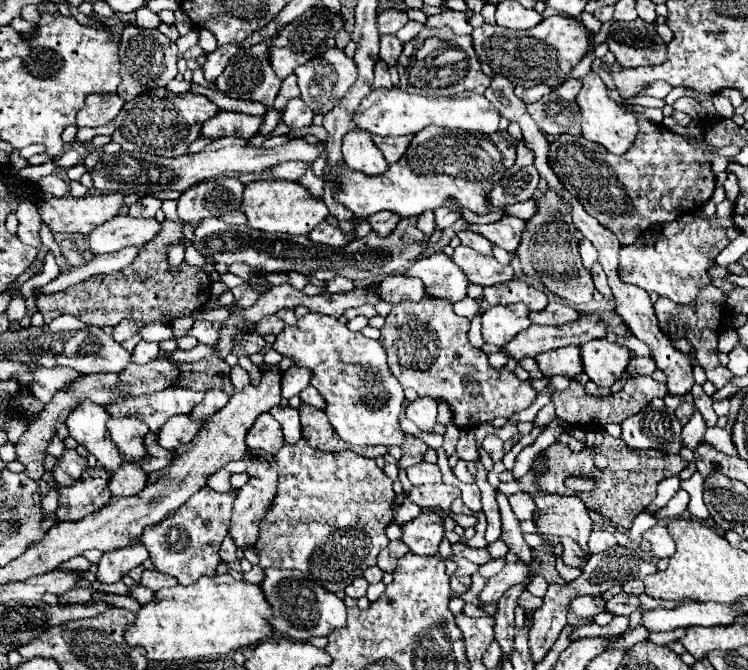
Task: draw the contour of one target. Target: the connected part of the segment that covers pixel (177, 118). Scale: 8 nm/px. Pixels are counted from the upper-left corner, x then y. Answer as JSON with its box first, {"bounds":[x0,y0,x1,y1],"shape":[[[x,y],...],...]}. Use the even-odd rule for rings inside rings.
{"bounds":[112,88,220,156],"shape":[[[154,88],[142,92],[140,96],[124,104],[120,114],[114,118],[116,130],[112,134],[112,140],[118,142],[122,150],[130,154],[146,152],[156,156],[178,156],[184,154],[188,144],[196,140],[204,120],[216,116],[218,110],[220,108],[202,94],[174,94],[166,88]]]}

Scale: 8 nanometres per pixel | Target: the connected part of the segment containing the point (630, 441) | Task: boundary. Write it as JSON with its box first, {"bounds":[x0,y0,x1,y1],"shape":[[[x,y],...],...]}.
{"bounds":[622,398,682,454],"shape":[[[656,398],[638,412],[622,422],[622,440],[630,448],[658,448],[676,454],[682,448],[680,422],[662,398]]]}

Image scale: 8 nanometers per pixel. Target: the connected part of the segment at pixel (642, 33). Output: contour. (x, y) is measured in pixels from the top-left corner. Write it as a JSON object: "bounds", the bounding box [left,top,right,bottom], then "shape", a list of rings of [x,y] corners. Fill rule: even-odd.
{"bounds":[606,18,666,68],"shape":[[[640,18],[632,22],[612,22],[606,44],[624,68],[662,64],[666,60],[666,44],[654,26]]]}

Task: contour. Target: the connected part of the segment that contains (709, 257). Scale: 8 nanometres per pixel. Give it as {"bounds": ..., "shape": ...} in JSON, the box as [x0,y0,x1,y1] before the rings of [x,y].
{"bounds":[618,218,730,304],"shape":[[[696,218],[692,224],[670,222],[664,226],[664,236],[654,246],[642,246],[634,242],[620,250],[618,276],[622,282],[636,284],[646,292],[656,292],[678,304],[694,304],[700,288],[712,282],[708,270],[712,260],[730,244],[724,226],[712,226],[704,218]]]}

